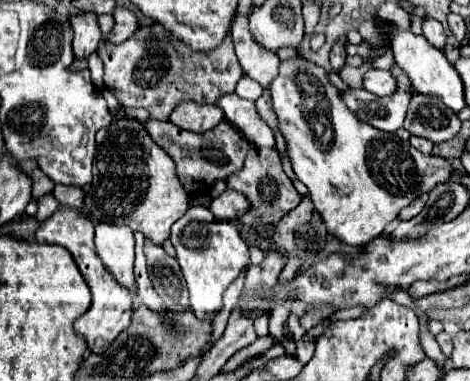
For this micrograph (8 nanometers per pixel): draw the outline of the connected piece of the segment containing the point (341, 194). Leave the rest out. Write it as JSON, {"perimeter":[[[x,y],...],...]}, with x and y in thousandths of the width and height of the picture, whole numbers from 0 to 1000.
{"perimeter":[[[634,144],[596,165],[596,192],[570,239],[630,465],[655,491],[672,554],[698,606],[749,648],[774,648],[847,570],[860,538],[877,533],[898,507],[919,501],[932,480],[957,475],[966,459],[962,433],[945,412],[898,407],[868,370],[860,375],[843,349],[817,349],[766,318],[740,281],[706,281],[706,265],[728,265],[728,255],[723,239],[698,213],[698,186],[681,181],[681,171],[647,160]]]}

